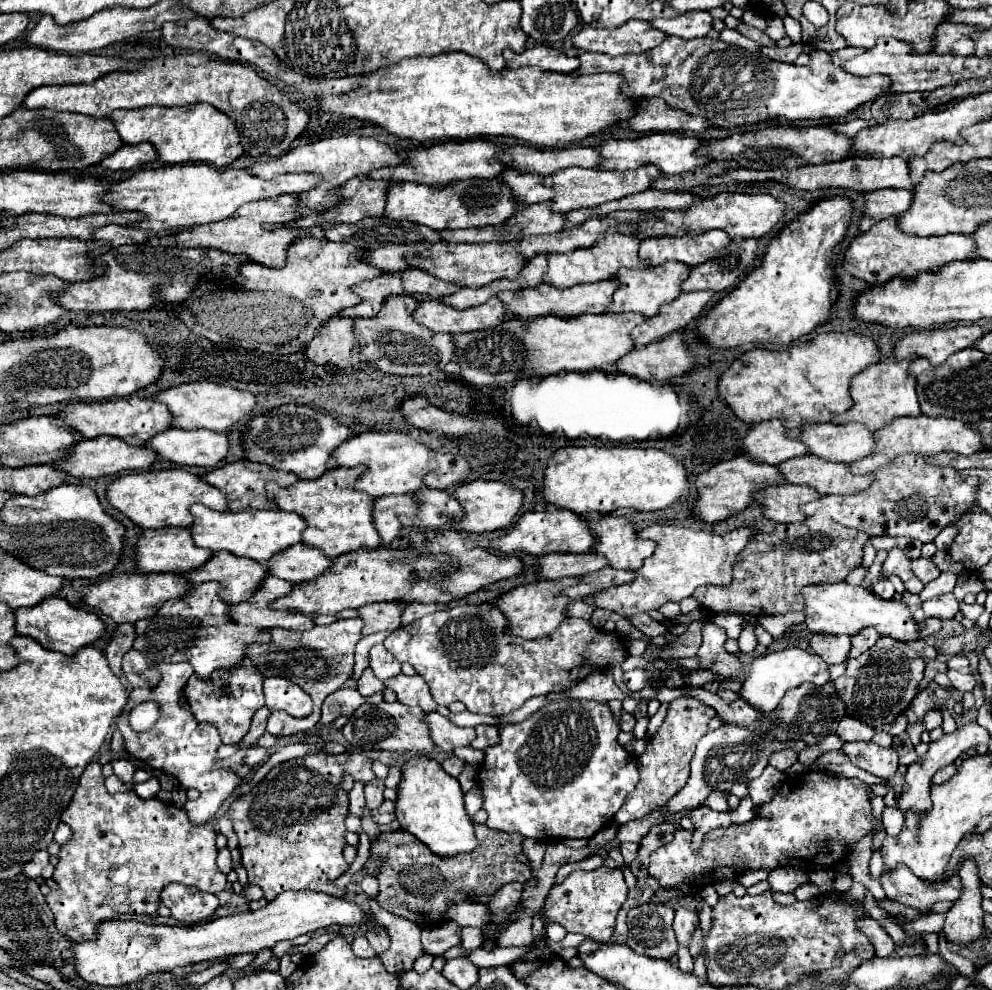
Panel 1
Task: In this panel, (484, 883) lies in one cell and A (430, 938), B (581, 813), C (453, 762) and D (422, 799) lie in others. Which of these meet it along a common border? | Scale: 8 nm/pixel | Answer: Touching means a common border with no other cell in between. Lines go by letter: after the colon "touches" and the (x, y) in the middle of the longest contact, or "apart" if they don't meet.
A: touches (436, 925)
B: touches (505, 831)
C: apart
D: touches (437, 853)

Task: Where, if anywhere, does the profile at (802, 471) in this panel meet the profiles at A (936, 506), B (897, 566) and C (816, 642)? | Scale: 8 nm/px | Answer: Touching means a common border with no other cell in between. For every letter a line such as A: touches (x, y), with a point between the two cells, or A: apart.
A: touches (853, 493)
B: apart
C: apart

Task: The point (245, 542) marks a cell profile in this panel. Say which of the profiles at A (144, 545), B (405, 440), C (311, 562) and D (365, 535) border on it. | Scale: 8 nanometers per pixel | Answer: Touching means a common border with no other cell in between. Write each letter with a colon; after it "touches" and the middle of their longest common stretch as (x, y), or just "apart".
A: touches (194, 542)
B: apart
C: touches (282, 549)
D: touches (298, 515)

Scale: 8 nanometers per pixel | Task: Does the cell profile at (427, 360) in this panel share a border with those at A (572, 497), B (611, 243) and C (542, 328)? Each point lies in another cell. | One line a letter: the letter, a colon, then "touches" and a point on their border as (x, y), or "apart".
A: apart
B: apart
C: touches (453, 347)

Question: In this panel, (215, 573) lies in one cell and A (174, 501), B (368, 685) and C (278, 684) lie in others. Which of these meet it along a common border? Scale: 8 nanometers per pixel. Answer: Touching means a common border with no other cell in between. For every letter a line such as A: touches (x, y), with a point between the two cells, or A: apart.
A: apart
B: apart
C: apart

